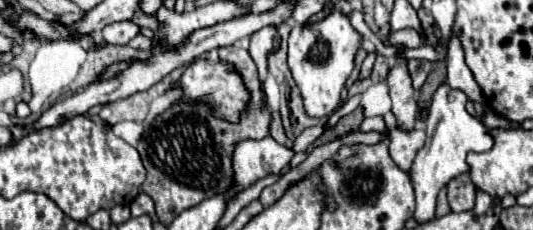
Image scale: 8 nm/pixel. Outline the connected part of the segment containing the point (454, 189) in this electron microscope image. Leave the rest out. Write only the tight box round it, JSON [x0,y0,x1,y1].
[447,174,475,212]

